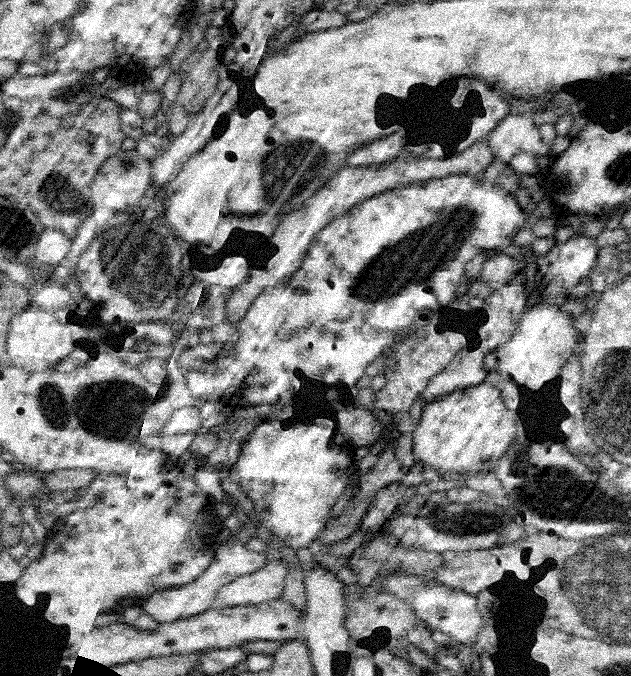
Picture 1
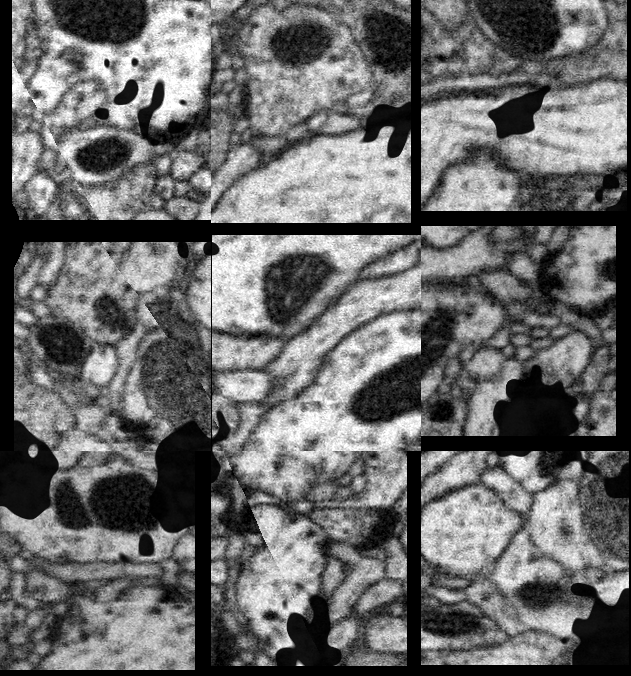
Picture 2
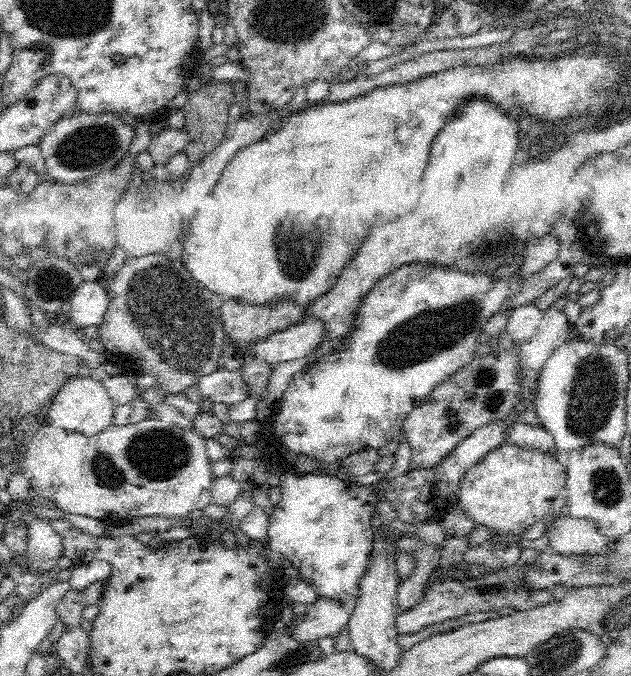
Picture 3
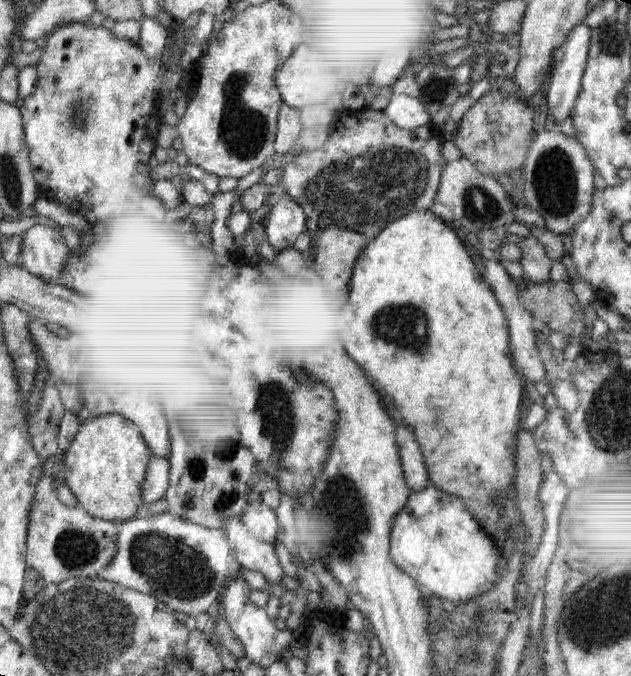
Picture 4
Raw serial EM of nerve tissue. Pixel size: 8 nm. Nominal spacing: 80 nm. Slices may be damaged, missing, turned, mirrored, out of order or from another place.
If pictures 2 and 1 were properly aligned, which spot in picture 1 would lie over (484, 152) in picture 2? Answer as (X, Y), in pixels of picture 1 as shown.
(479, 55)

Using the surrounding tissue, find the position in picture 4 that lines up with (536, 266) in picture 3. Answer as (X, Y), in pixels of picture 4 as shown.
(309, 551)

